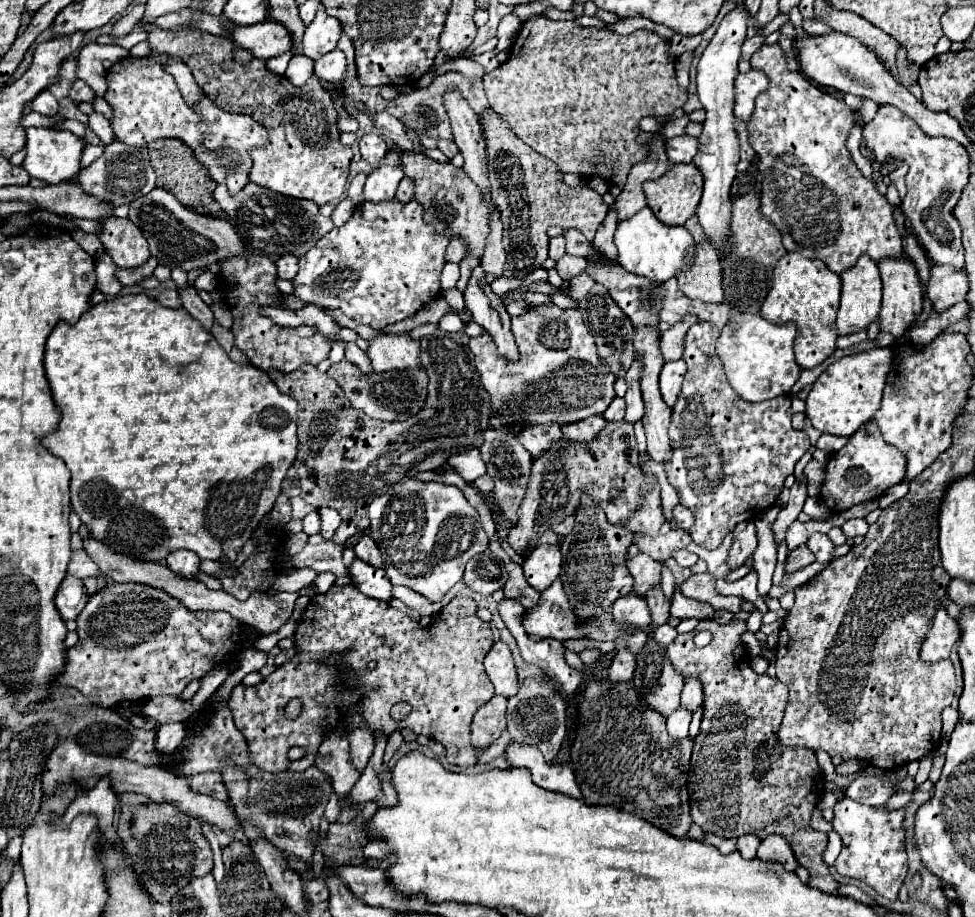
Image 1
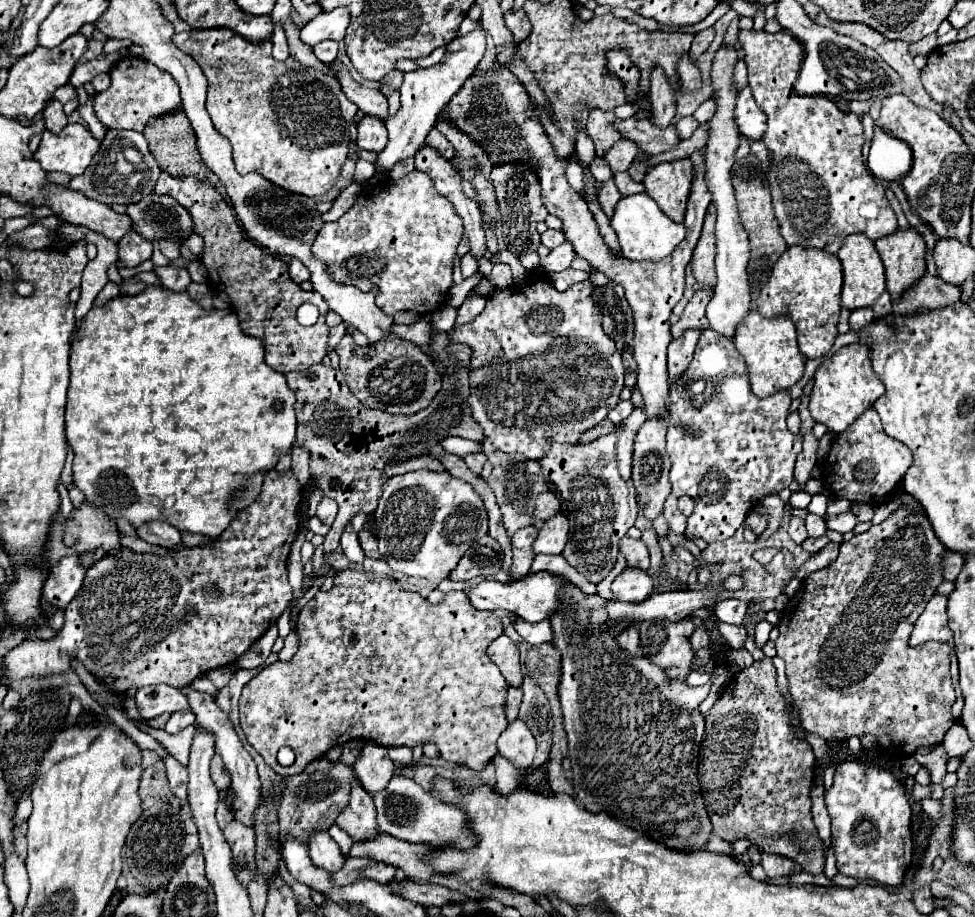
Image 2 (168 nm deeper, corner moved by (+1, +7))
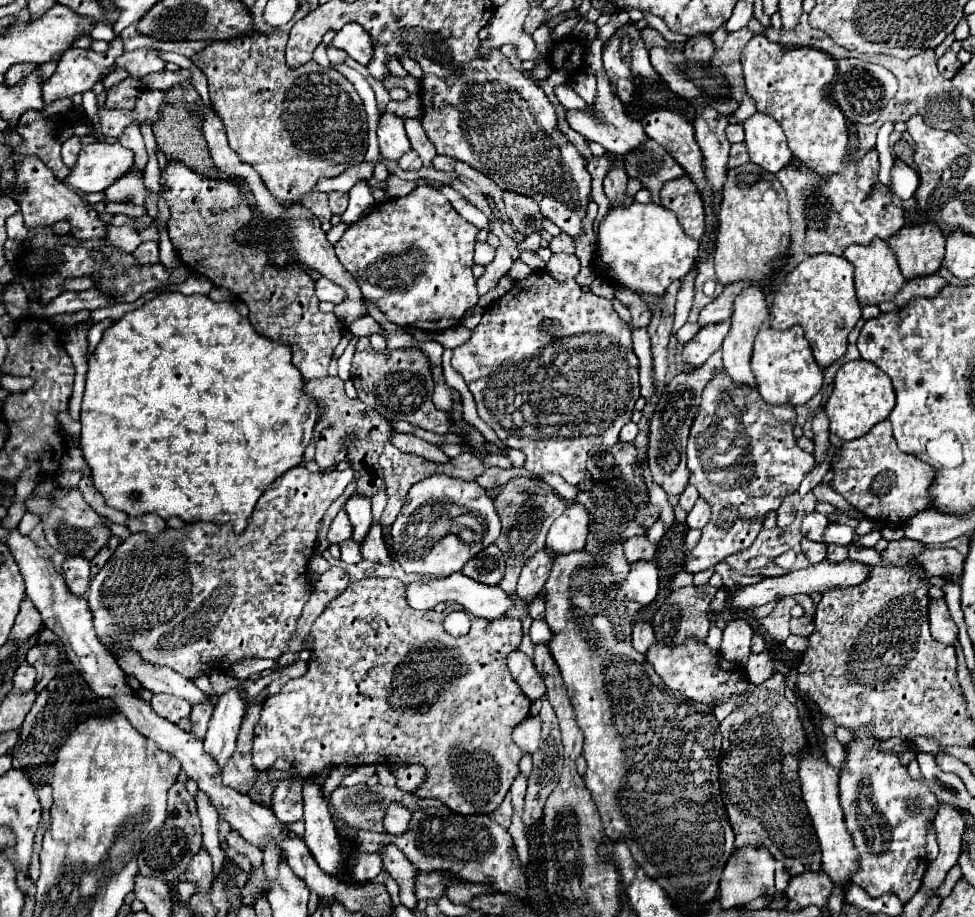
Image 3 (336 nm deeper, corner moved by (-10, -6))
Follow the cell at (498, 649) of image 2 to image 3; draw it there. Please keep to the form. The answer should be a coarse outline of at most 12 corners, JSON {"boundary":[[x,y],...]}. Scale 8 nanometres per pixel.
{"boundary":[[516,649],[508,655],[514,681],[530,701],[546,693],[532,659]]}

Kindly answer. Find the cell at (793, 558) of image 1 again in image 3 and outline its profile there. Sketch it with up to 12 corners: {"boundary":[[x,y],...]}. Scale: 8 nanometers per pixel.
{"boundary":[[828,545],[828,561],[844,561],[848,547]]}

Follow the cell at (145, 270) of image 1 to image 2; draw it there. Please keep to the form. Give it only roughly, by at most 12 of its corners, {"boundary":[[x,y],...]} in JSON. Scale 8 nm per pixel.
{"boundary":[[137,232],[117,244],[125,268],[151,258],[153,244]]}

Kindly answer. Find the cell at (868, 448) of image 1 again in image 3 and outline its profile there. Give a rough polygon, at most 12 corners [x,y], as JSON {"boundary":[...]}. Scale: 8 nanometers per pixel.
{"boundary":[[888,419],[842,443],[830,487],[902,527],[934,469],[898,449]]}

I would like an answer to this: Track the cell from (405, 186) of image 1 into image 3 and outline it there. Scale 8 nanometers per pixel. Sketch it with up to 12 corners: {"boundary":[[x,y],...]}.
{"boundary":[[414,149],[404,153],[400,161],[402,169],[416,171],[422,167]]}

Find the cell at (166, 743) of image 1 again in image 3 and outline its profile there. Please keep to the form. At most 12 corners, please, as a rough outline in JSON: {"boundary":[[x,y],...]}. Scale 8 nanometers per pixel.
{"boundary":[[210,699],[192,705],[192,733],[204,737],[214,703]]}

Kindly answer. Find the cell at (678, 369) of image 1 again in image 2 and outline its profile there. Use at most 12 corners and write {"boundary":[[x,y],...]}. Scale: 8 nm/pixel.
{"boundary":[[697,332],[671,340],[667,352],[669,378],[679,378],[693,358]]}

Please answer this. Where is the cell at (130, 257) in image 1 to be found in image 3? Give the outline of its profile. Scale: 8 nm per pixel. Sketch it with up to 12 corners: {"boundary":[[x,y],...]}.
{"boundary":[[38,159],[16,165],[16,193],[28,229],[62,219],[76,239],[108,225]]}

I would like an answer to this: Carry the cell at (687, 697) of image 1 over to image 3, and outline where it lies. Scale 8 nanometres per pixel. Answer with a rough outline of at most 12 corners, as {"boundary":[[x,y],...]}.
{"boundary":[[744,619],[724,627],[720,653],[740,665],[750,655],[752,627]]}

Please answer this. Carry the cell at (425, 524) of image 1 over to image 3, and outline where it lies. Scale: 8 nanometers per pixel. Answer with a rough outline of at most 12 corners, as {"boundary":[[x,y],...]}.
{"boundary":[[474,481],[412,485],[392,525],[406,573],[448,577],[500,535]]}

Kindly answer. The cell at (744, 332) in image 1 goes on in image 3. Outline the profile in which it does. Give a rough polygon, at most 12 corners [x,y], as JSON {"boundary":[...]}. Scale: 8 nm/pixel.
{"boundary":[[800,327],[762,329],[752,369],[768,405],[804,405],[822,387]]}

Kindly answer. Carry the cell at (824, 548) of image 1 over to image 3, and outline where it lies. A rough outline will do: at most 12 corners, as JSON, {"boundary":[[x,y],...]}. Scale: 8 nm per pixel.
{"boundary":[[808,513],[800,531],[810,541],[820,541],[828,527],[826,515]]}

